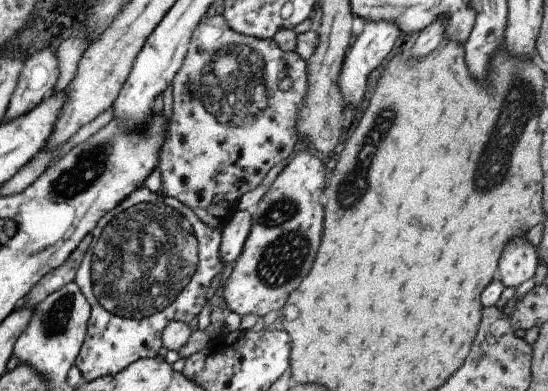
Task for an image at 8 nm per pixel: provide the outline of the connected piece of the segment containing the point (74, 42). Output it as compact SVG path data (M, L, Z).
M84 34L66 38L64 42L60 43L57 48L57 55L59 56L59 75L51 91L52 93L54 91L62 91L67 87L67 84L76 74L79 60L82 58L87 46L88 42L84 38Z

